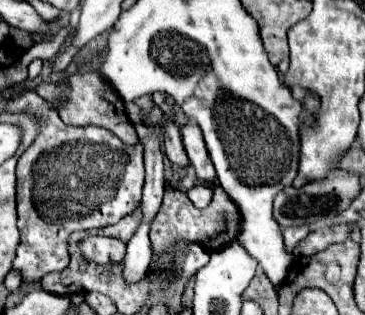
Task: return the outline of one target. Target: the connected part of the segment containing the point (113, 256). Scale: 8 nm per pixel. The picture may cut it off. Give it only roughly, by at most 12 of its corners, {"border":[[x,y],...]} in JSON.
{"border":[[109,236],[79,242],[83,258],[101,266],[121,262],[125,242]]}

